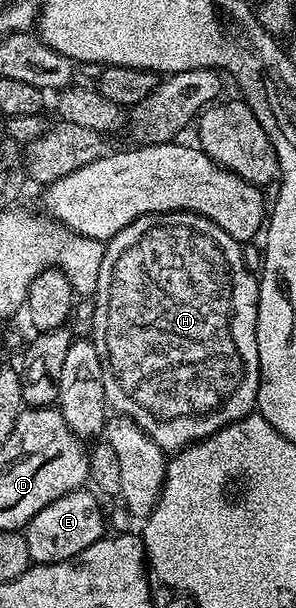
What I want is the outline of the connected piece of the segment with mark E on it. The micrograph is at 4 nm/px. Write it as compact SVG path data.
M91 488L75 489L42 507L38 515L28 520L23 530L26 547L30 547L30 559L37 565L62 563L74 555L86 551L90 543L100 540L106 533L106 513L100 510L101 498Z

